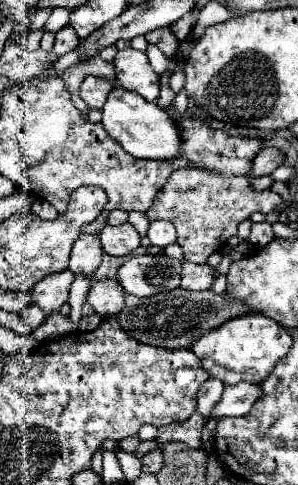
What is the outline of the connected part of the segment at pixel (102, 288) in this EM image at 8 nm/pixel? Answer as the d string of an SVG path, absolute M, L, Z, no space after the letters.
M116 279L98 281L88 293L90 305L102 317L110 317L110 315L120 313L124 309L124 299L126 299L126 293Z

